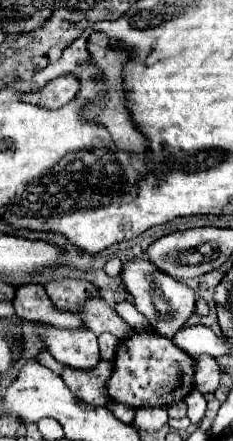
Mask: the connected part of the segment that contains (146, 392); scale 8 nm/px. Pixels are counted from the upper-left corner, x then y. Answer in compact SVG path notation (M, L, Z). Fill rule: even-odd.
M133 331L121 341L115 357L115 369L107 381L107 391L113 401L127 403L131 407L161 407L181 401L193 389L193 359L177 349L171 339L161 337L155 331Z

